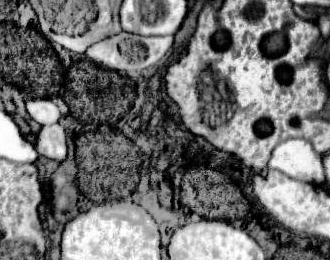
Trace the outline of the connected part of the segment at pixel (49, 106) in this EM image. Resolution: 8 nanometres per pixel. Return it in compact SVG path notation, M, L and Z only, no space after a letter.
M30 99L26 101L26 111L40 125L50 125L60 119L60 111L52 99Z

